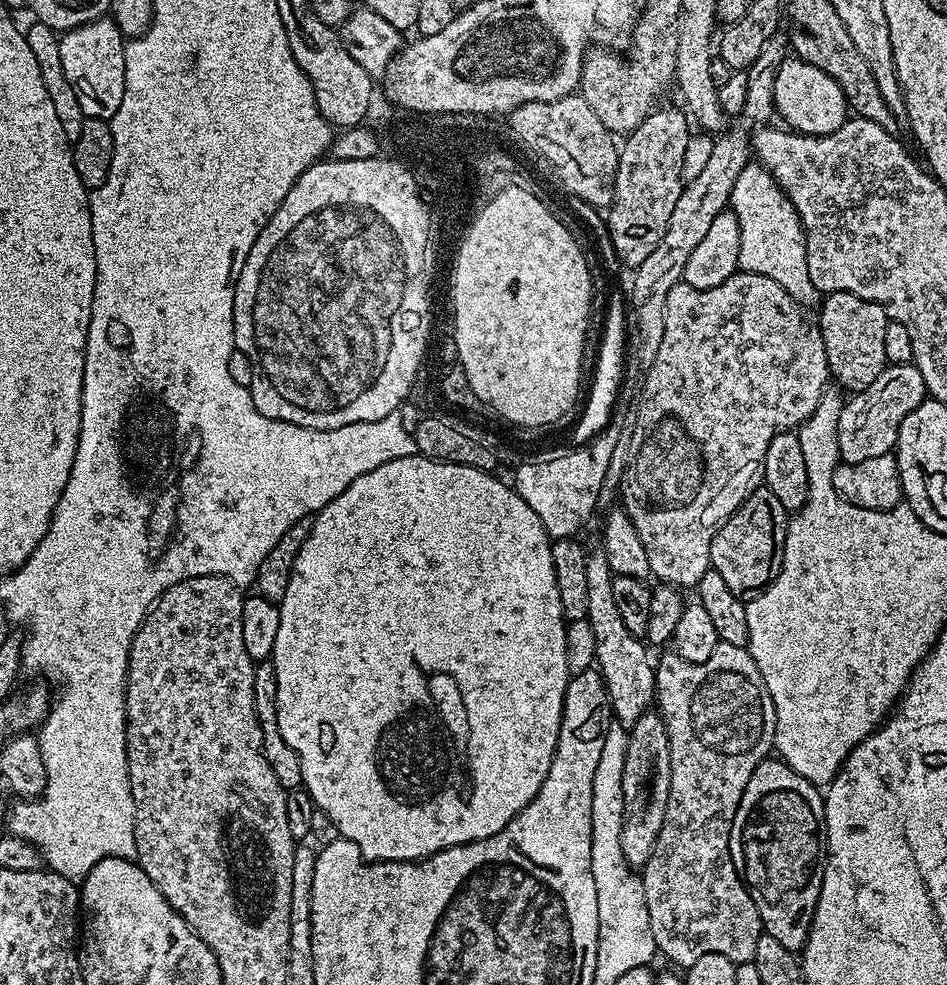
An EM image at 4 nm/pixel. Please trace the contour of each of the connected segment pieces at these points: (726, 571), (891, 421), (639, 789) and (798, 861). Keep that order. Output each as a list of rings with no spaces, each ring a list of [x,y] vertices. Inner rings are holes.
[[[758,487],[746,497],[738,506],[738,510],[721,528],[710,542],[710,558],[708,563],[711,571],[722,574],[726,586],[730,586],[732,593],[741,598],[751,597],[753,594],[765,589],[772,583],[782,566],[782,550],[786,542],[786,530],[790,513],[784,509],[782,502],[770,494],[766,487]]]
[[[891,364],[885,367],[882,374],[878,374],[878,378],[874,378],[874,382],[870,382],[870,386],[866,390],[855,393],[851,397],[852,400],[844,409],[839,409],[838,415],[834,420],[834,444],[838,449],[838,456],[845,464],[853,464],[854,462],[866,462],[866,458],[878,458],[878,454],[886,454],[892,452],[896,447],[896,439],[898,438],[898,430],[902,426],[902,419],[910,414],[915,407],[920,406],[921,402],[928,398],[925,379],[922,378],[921,371],[910,364]]]
[[[649,710],[636,720],[628,735],[626,770],[622,770],[622,798],[624,799],[624,825],[622,826],[622,854],[633,866],[643,866],[654,850],[658,830],[666,814],[666,802],[670,794],[670,750],[668,731],[659,711]]]
[[[769,758],[750,774],[742,802],[734,814],[730,830],[730,854],[737,872],[742,874],[748,893],[758,906],[763,931],[770,938],[778,938],[786,950],[799,953],[808,940],[808,931],[814,918],[816,899],[822,890],[824,861],[828,832],[824,828],[824,798],[821,789],[802,778],[779,758]]]

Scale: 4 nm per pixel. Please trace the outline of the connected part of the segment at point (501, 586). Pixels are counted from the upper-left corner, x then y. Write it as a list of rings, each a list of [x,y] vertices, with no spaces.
[[[419,454],[406,458],[394,458],[394,462],[386,462],[382,466],[362,474],[362,478],[354,478],[338,498],[334,498],[321,512],[315,513],[312,529],[302,542],[302,550],[298,550],[298,558],[294,558],[294,570],[290,574],[290,586],[286,586],[286,594],[279,600],[280,621],[278,622],[278,638],[274,638],[274,650],[270,662],[274,666],[274,674],[278,682],[278,698],[276,713],[278,714],[278,730],[290,746],[298,754],[302,762],[303,791],[310,794],[317,809],[326,814],[338,826],[341,837],[358,846],[358,850],[369,862],[381,860],[425,860],[427,856],[435,856],[450,846],[469,844],[490,838],[498,834],[513,818],[523,810],[529,802],[542,790],[546,782],[546,774],[550,774],[550,762],[554,758],[554,750],[558,742],[558,730],[564,715],[562,706],[566,696],[566,686],[570,679],[568,659],[566,658],[566,630],[568,624],[564,619],[562,598],[558,598],[558,582],[554,574],[552,561],[552,540],[546,534],[542,522],[538,522],[538,514],[526,506],[526,502],[516,493],[511,483],[503,484],[492,472],[483,472],[474,466],[465,464],[446,464],[443,460],[432,460]]]

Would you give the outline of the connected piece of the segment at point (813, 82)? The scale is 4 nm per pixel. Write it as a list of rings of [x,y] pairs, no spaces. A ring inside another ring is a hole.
[[[785,58],[781,61],[774,77],[773,102],[778,116],[780,114],[785,120],[783,123],[806,136],[829,136],[844,124],[850,112],[838,82],[834,82],[830,74],[818,70],[818,66],[810,66],[799,58]]]

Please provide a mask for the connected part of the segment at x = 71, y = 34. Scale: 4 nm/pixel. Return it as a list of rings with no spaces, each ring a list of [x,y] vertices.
[[[111,18],[91,20],[60,36],[62,70],[66,74],[66,82],[70,82],[76,92],[78,106],[82,106],[85,117],[111,121],[118,106],[122,106],[128,73],[125,43],[126,37]]]

